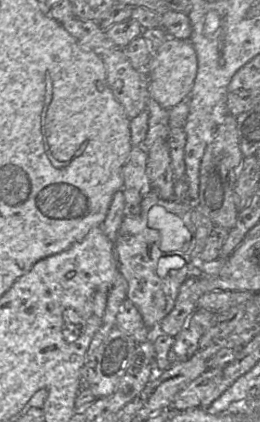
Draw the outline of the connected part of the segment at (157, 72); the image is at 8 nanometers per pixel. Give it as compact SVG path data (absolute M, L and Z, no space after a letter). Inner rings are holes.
M169 37L159 49L153 52L146 68L150 97L167 110L178 105L190 93L197 69L197 55L191 42Z

